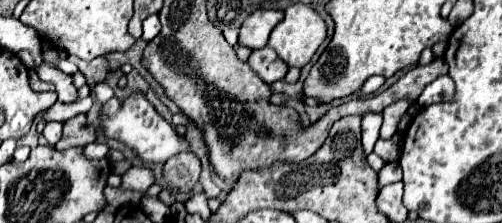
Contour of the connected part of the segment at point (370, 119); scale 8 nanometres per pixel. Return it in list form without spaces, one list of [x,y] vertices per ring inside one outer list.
[[[364,113],[362,115],[362,147],[364,147],[366,155],[372,153],[374,143],[378,141],[380,125],[382,125],[382,113]]]

